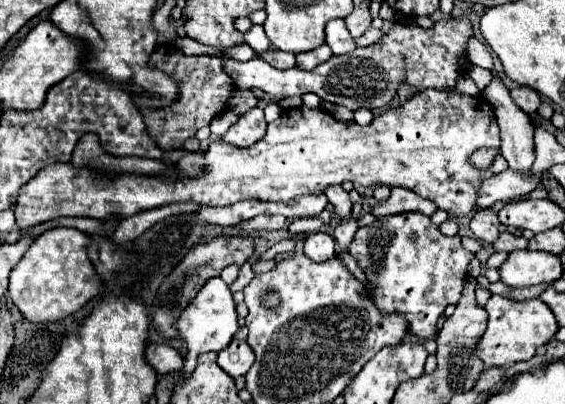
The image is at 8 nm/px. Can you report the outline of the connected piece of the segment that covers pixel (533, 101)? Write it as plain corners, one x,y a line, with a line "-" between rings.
520,86
520,88
512,90
510,96
512,96
512,100
516,102
516,106
518,106
520,110
524,110
526,114
536,114
536,110
538,110
538,106
540,106
540,96
538,96
532,88

